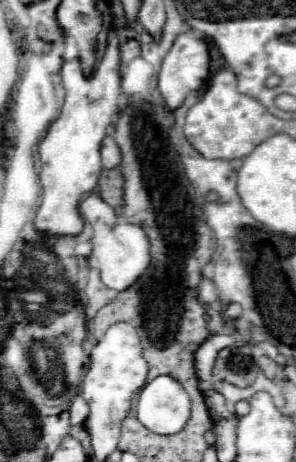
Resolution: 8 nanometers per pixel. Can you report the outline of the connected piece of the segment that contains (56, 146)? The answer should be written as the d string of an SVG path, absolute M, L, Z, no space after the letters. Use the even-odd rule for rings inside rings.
M115 29L109 33L109 49L105 51L99 67L91 73L91 77L83 77L79 59L67 61L63 65L63 87L65 87L65 103L59 119L49 127L47 137L39 145L41 157L41 187L43 201L35 217L35 229L39 233L47 233L53 237L81 235L83 219L79 215L79 201L85 193L95 189L99 173L101 173L101 155L99 147L103 137L107 135L107 127L113 117L119 113L117 97L121 95L119 85L119 41L115 37Z

